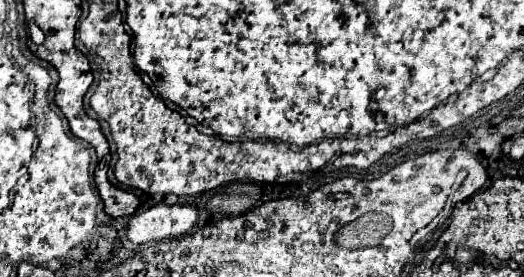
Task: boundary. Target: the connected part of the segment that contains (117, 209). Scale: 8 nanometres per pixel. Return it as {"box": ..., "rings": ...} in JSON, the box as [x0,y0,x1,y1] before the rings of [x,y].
{"box":[94,166,140,218],"rings":[[[107,166],[104,169],[95,171],[94,180],[100,192],[100,198],[104,200],[104,212],[112,218],[118,216],[130,216],[138,210],[140,200],[132,192],[124,192],[120,188],[114,188],[106,178]]]}

